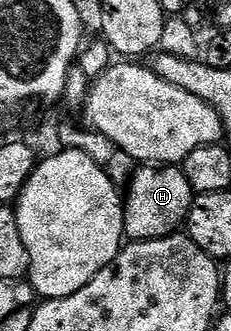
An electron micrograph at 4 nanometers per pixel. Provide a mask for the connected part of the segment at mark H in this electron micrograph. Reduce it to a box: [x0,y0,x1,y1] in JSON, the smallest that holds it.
[124,165,195,242]

